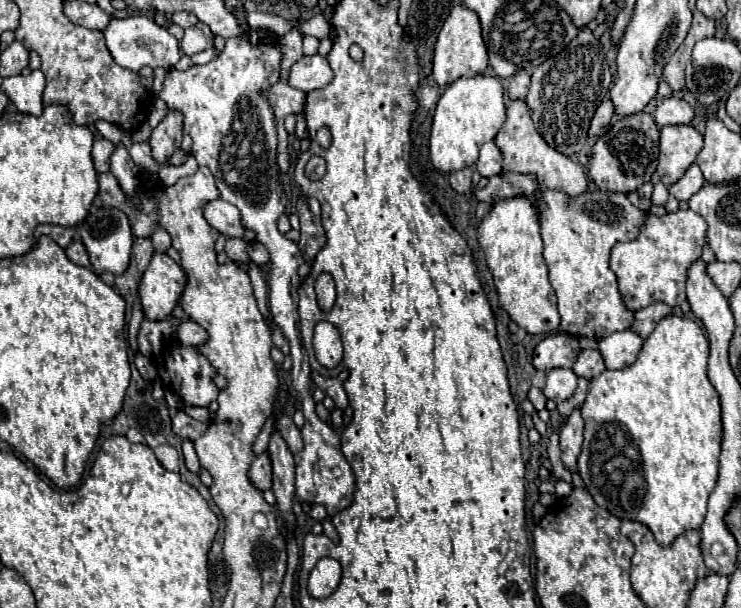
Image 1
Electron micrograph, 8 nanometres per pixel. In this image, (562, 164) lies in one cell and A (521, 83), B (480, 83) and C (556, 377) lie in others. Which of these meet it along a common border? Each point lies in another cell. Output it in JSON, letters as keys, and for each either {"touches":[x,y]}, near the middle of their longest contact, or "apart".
{"A":{"touches":[516,99]},"B":{"touches":[503,123]},"C":"apart"}

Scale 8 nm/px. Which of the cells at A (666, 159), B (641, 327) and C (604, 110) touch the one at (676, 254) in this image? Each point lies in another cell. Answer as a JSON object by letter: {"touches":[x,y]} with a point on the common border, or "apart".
{"A":"apart","B":{"touches":[653,303]},"C":"apart"}

